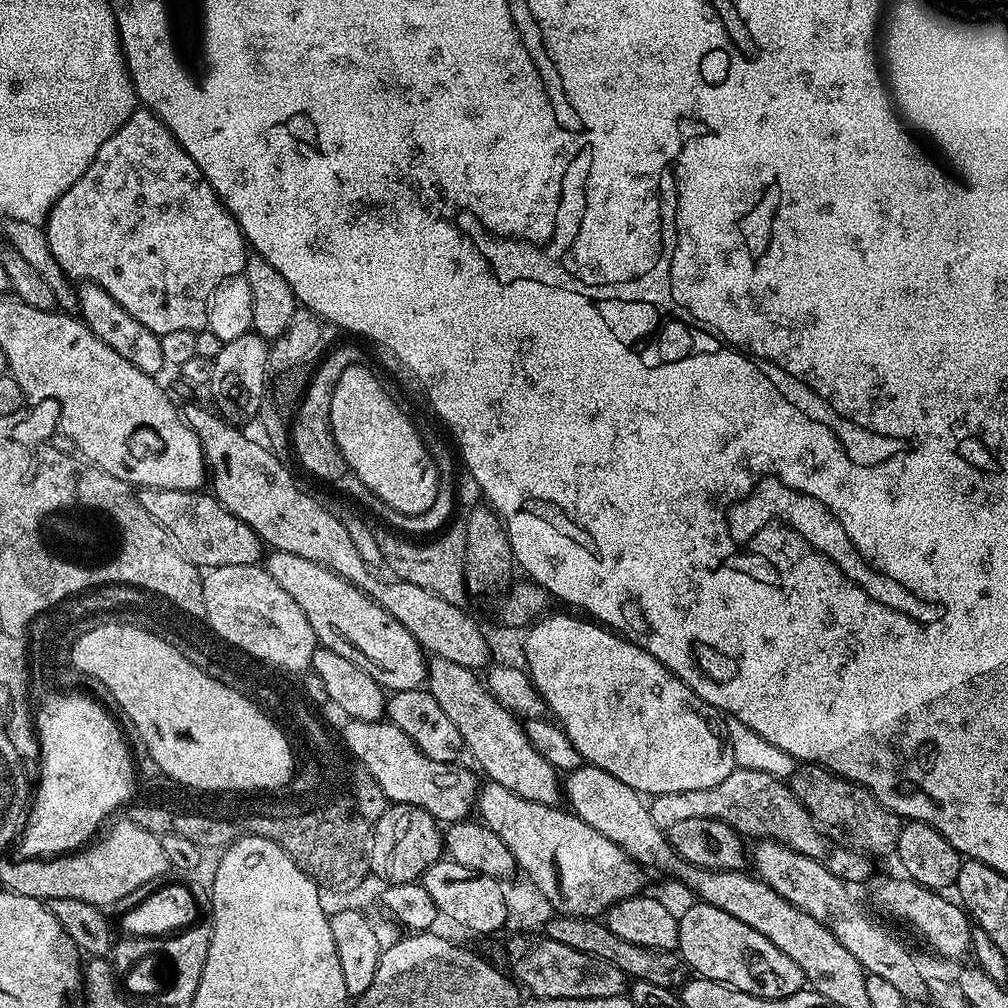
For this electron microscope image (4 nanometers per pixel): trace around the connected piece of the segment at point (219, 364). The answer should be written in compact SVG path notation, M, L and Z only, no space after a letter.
M248 331L233 341L224 342L220 353L212 359L212 377L206 388L212 391L212 400L216 403L214 408L220 419L244 426L248 419L252 420L257 415L260 404L266 400L266 385L270 380L267 366L269 347L269 341L256 332Z

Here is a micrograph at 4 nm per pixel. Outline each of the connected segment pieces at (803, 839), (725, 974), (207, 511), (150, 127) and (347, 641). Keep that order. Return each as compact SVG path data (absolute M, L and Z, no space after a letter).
M736 767L733 772L726 774L726 778L722 778L722 782L718 782L718 786L706 786L706 790L678 790L678 794L658 794L651 797L648 809L650 818L654 818L654 826L665 833L670 826L689 818L714 818L718 822L726 822L726 826L745 838L753 836L756 842L774 840L798 850L798 854L814 858L814 862L826 866L830 874L849 885L855 886L863 880L864 883L871 881L874 875L871 855L844 847L825 834L785 781L770 778L770 774L761 774L758 770Z
M692 902L684 913L679 913L678 955L699 979L729 984L758 998L790 998L790 994L801 991L806 984L798 962L782 954L770 938L758 934L758 930L750 930L738 918L730 918L726 910L703 902Z
M142 488L138 492L140 505L172 535L180 552L190 563L201 570L218 566L238 566L239 564L260 564L266 552L266 545L260 536L246 522L234 518L216 497L204 490L162 490Z
M143 106L137 107L136 111L130 114L130 118L126 118L124 125L114 130L114 134L106 138L106 142L102 142L102 150L98 150L98 154L94 154L94 162L86 166L86 174L82 174L82 178L78 178L78 182L74 182L74 186L70 186L70 190L66 190L62 198L58 198L58 202L54 202L42 227L50 242L50 254L54 254L54 262L62 266L69 280L73 282L89 280L102 286L102 290L106 290L106 294L110 294L110 298L114 298L114 302L118 302L118 306L122 306L122 310L126 310L130 318L138 318L138 322L142 322L146 330L154 330L154 334L159 337L171 334L173 330L190 330L194 333L205 331L208 327L208 303L215 288L223 279L243 273L244 264L250 255L250 245L245 240L238 222L224 209L224 203L204 177L204 172L198 170L194 158L190 158L190 154L182 150L174 134L170 134L168 127L156 114Z
M269 551L266 567L270 578L302 606L302 614L306 614L306 622L310 622L319 647L342 654L346 662L354 662L358 670L366 670L366 674L389 693L419 688L425 683L428 660L414 634L410 634L398 618L375 604L362 589L355 588L326 566L310 562L310 558L298 558L298 554Z

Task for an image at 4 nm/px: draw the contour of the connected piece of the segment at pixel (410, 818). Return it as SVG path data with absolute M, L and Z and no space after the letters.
M389 803L386 814L382 814L382 818L378 818L374 822L373 838L370 866L373 873L376 876L380 875L384 882L388 884L405 884L411 880L419 881L423 877L424 871L435 860L441 859L444 852L444 837L441 825L426 810L409 804Z

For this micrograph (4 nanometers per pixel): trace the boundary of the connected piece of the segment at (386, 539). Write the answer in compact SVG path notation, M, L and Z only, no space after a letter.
M449 527L447 531L435 538L425 539L423 541L425 544L415 544L417 542L415 539L405 538L392 530L377 531L376 541L378 547L382 549L384 564L393 572L391 575L395 579L414 582L414 586L422 586L422 590L430 590L430 594L438 594L438 598L446 598L446 602L463 605L464 596L466 597L464 532L459 527L451 528Z

